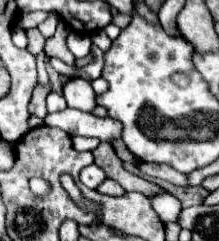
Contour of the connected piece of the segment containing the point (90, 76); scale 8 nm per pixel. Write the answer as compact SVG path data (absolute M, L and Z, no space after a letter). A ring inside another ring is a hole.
M92 46L91 52L94 52L94 60L90 64L86 64L80 72L78 68L78 78L86 78L86 80L94 80L100 76L102 72L102 66L104 66L104 52L98 48L98 46Z

